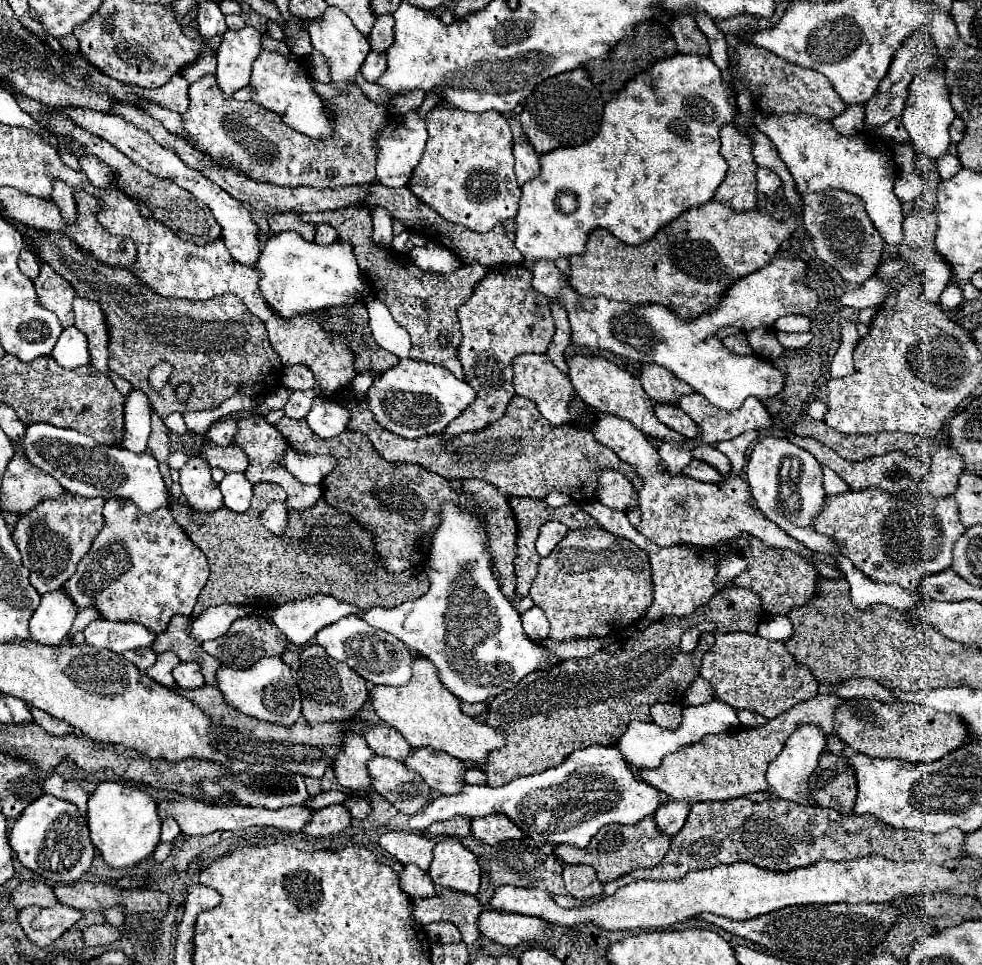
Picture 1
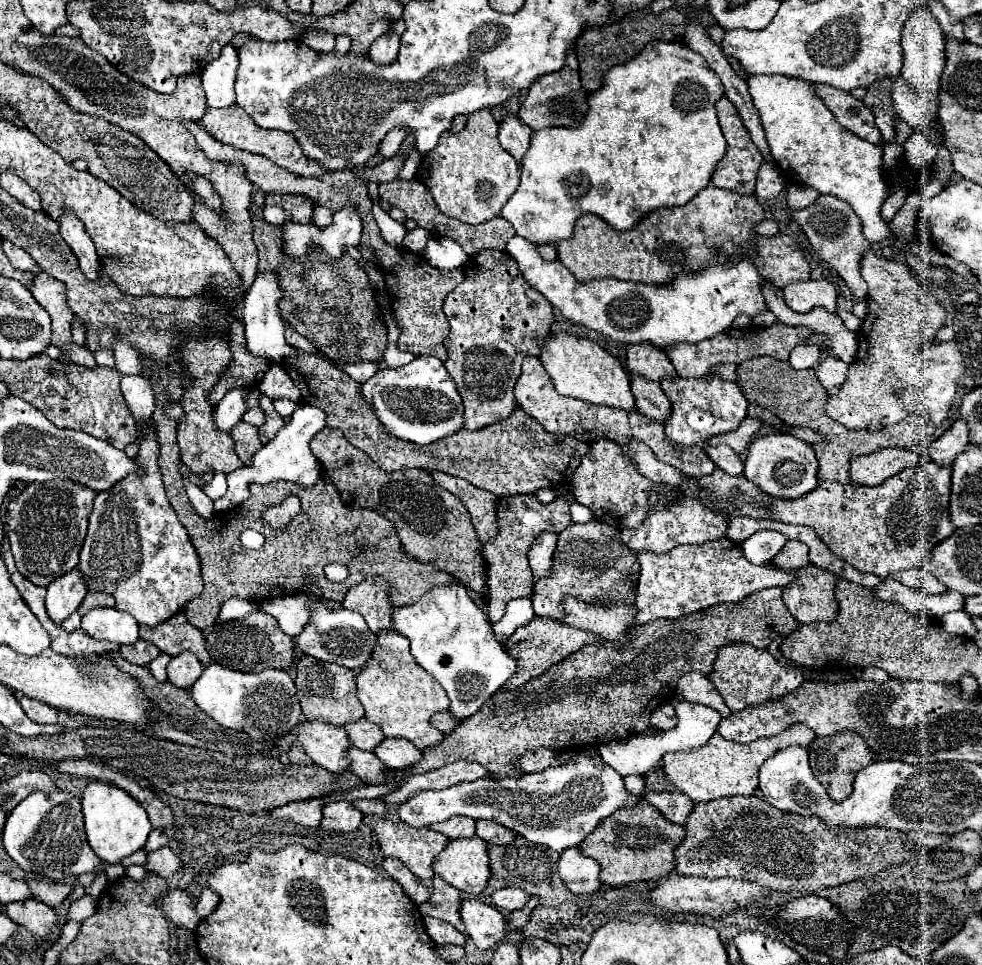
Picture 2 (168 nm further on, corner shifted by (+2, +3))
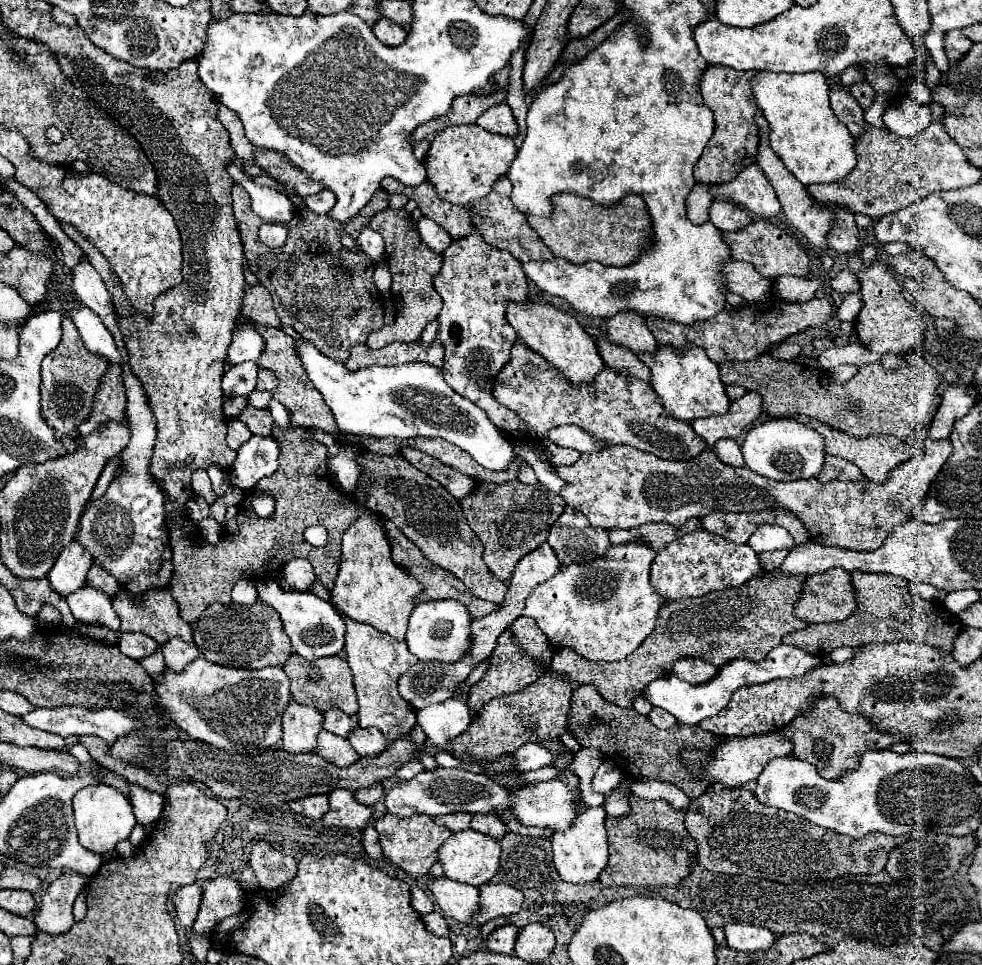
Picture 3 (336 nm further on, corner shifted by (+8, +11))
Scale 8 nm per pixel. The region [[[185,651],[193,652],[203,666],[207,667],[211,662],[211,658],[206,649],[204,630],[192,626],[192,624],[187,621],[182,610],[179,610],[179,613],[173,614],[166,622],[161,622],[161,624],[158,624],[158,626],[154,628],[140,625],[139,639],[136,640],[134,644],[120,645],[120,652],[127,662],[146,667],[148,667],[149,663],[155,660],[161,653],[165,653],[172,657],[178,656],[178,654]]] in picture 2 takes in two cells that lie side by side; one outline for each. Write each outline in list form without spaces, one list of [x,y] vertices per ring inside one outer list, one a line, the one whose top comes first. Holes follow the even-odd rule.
[[[182,610],[154,628],[140,625],[139,639],[152,642],[161,653],[170,657],[188,651],[193,652],[203,666],[207,667],[211,662],[206,649],[204,630],[192,626]]]
[[[141,639],[136,640],[134,644],[120,645],[120,652],[127,662],[146,667],[161,654],[155,644]]]

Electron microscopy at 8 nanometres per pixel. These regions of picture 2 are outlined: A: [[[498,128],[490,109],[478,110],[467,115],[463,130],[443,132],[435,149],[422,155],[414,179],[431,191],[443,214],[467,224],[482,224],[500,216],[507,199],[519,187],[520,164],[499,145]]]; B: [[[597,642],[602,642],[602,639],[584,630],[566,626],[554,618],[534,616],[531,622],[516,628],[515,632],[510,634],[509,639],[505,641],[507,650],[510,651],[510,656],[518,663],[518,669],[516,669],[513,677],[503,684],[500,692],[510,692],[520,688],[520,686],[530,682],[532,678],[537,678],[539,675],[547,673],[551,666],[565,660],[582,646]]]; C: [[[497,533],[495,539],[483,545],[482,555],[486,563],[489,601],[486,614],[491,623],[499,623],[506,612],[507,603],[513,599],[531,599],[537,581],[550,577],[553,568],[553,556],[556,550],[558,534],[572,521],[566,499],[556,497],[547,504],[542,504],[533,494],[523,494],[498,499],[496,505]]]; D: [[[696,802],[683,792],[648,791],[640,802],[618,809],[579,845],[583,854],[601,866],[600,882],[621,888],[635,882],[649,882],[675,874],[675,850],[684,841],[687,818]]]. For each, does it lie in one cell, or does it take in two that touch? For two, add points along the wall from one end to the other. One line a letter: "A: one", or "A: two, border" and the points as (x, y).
A: one
B: one
C: two, border (557, 534), (543, 531), (528, 550), (528, 566), (535, 583)
D: two, border (642, 799), (644, 798), (651, 803), (668, 820), (685, 825)

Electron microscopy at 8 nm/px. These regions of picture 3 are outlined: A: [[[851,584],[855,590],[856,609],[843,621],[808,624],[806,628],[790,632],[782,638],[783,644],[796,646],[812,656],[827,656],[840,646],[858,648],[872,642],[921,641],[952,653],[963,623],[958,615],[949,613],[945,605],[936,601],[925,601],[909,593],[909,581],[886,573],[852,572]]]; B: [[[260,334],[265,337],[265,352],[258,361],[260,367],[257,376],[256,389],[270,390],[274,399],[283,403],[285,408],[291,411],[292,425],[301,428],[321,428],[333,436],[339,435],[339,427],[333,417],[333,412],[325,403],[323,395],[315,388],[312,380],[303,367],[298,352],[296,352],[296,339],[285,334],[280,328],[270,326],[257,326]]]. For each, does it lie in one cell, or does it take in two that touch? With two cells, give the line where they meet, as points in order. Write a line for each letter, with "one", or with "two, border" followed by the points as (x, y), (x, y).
A: one
B: two, border (260, 368), (267, 367), (278, 379), (278, 384), (271, 390)

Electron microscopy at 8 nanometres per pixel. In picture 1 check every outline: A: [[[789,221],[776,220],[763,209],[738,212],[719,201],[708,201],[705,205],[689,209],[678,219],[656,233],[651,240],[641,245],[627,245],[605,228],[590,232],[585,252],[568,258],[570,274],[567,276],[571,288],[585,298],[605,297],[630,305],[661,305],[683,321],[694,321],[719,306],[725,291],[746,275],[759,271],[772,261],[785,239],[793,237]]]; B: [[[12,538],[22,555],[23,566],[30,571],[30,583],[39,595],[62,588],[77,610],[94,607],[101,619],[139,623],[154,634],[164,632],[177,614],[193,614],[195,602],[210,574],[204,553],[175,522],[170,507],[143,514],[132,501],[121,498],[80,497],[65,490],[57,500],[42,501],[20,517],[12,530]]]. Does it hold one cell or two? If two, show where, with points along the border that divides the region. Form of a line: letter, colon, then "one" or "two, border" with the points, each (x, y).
A: one
B: two, border (106, 500), (101, 510), (101, 529), (62, 587)

